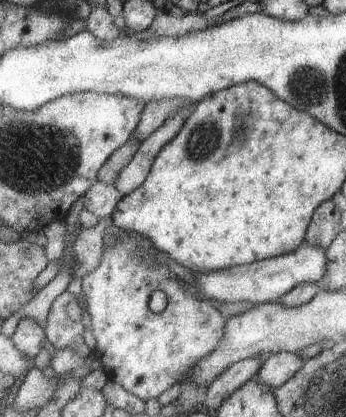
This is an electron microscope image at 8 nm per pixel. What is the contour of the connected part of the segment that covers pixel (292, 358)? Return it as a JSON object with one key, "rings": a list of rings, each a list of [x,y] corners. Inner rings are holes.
{"rings":[[[283,351],[272,354],[261,365],[255,378],[275,390],[278,386],[287,382],[287,379],[293,378],[295,373],[303,368],[304,362],[299,353]]]}

